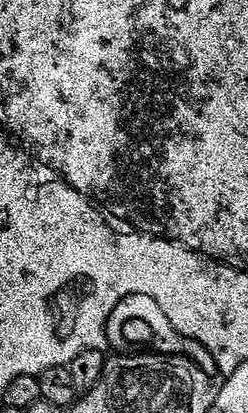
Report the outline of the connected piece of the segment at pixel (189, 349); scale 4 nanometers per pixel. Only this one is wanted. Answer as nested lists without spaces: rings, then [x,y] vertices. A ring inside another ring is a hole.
[[[145,294],[128,295],[127,298],[121,299],[116,303],[115,309],[108,316],[107,326],[105,327],[106,343],[119,352],[127,352],[130,350],[139,350],[141,346],[145,346],[152,353],[161,353],[165,356],[175,356],[184,348],[184,357],[194,364],[200,366],[207,378],[215,376],[218,371],[215,366],[215,360],[211,354],[199,342],[194,339],[184,339],[171,326],[171,322],[167,321],[166,314],[156,305],[153,298]]]

